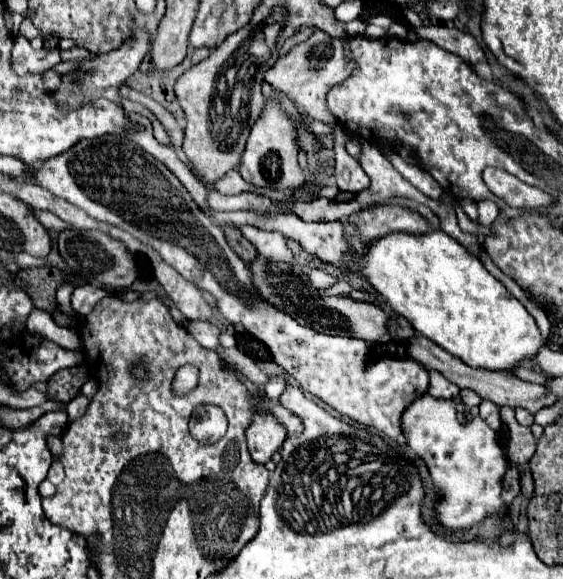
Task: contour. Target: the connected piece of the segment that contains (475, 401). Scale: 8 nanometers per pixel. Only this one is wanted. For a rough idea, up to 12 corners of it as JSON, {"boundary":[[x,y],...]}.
{"boundary":[[470,389],[460,391],[464,403],[464,415],[470,415],[470,409],[480,405],[480,395]]}

